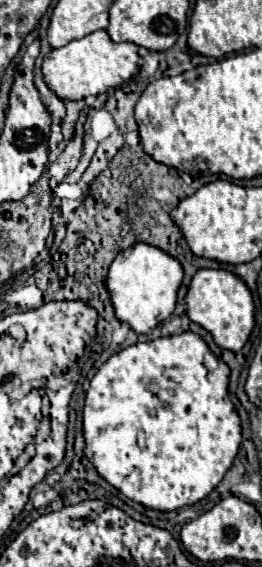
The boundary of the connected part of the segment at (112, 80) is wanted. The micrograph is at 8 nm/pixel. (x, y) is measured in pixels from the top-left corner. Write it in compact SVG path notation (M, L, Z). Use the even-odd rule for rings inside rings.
M107 30L91 32L61 48L51 50L43 60L47 86L63 100L83 100L97 96L109 88L129 82L139 70L139 46L133 42L113 42Z

